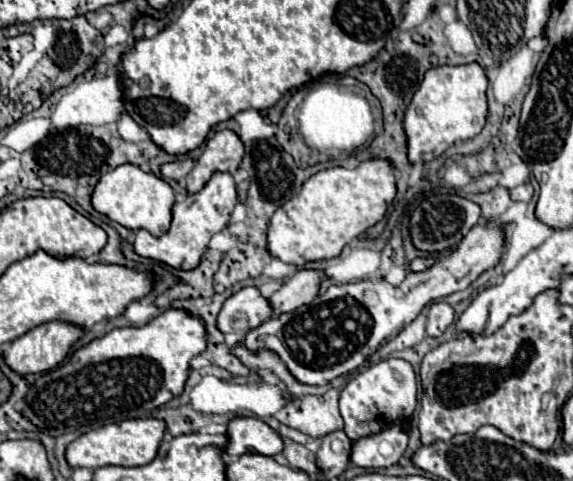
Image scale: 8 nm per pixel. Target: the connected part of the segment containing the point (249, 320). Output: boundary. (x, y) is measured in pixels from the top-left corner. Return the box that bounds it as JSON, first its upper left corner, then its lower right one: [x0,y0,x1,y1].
[216,286,272,334]

